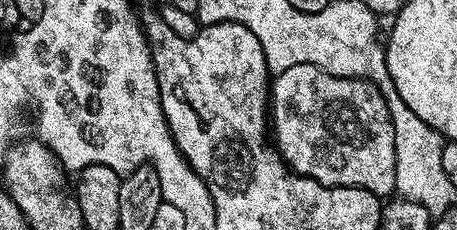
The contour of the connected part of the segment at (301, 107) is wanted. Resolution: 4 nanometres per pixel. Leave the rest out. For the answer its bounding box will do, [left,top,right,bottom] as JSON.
[269,65,395,197]

